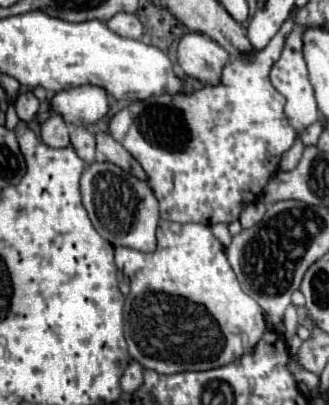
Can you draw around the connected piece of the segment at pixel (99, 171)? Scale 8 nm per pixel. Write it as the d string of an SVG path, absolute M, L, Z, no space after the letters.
M105 161L91 163L81 175L81 199L89 213L93 227L111 245L127 245L137 251L155 251L155 229L159 221L157 199L147 181L123 171L121 167Z

